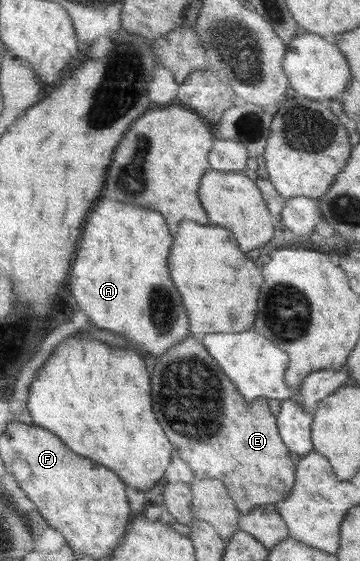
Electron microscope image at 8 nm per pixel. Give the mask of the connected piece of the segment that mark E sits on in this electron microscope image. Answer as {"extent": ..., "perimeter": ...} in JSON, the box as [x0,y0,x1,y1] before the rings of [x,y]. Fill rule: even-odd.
{"extent":[153,336,298,514],"perimeter":[[[191,336],[181,346],[175,346],[155,366],[153,398],[157,406],[157,418],[161,418],[165,432],[169,434],[169,438],[173,438],[179,456],[191,464],[199,479],[218,478],[226,482],[240,512],[251,514],[260,506],[276,505],[292,496],[298,479],[298,464],[291,460],[292,450],[284,441],[278,417],[271,412],[269,400],[260,397],[249,402],[231,380],[223,372],[219,362],[209,354],[207,346]],[[215,392],[219,392],[219,400],[209,400]]]}

